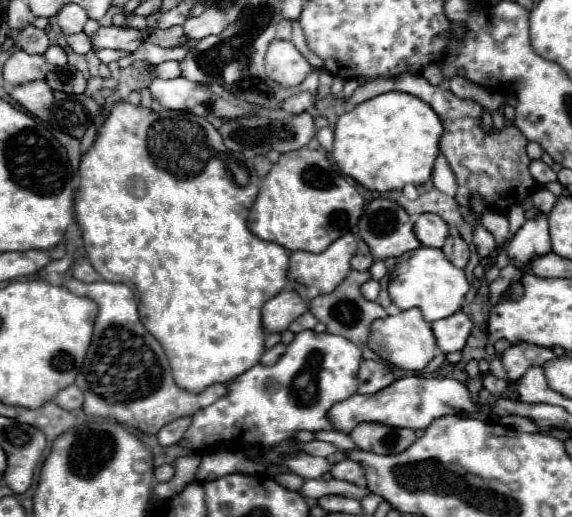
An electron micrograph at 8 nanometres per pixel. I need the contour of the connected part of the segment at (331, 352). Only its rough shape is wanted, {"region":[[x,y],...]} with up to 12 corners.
{"region":[[301,331],[193,415],[185,451],[333,431],[361,349]]}

